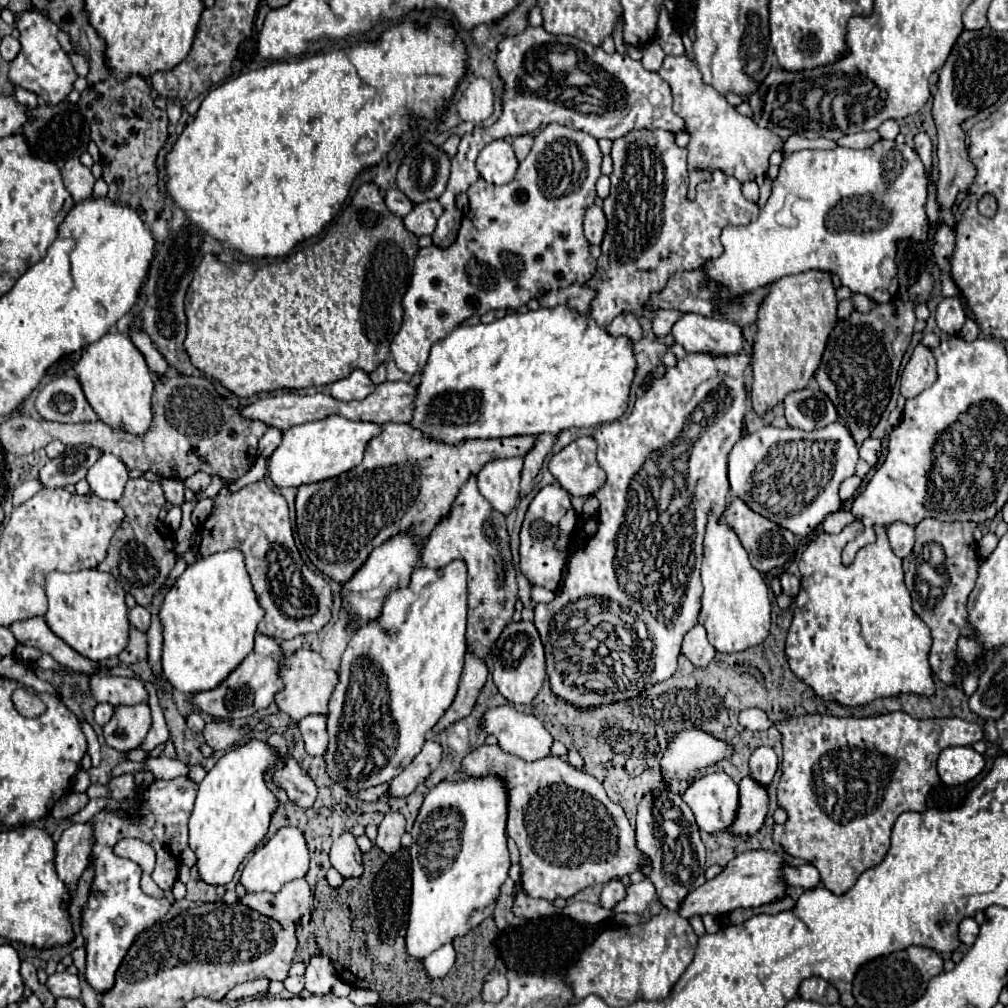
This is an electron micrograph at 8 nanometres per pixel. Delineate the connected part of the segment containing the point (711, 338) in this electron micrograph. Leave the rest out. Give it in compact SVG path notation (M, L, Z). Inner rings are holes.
M684 313L672 327L672 337L688 353L714 353L734 355L742 351L744 335L736 323Z

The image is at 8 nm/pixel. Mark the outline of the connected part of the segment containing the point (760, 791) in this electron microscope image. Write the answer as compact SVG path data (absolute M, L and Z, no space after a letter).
M744 777L738 783L738 789L740 789L740 813L736 815L736 821L728 831L738 837L752 837L764 825L764 817L768 813L768 793L766 787L756 783L752 777Z

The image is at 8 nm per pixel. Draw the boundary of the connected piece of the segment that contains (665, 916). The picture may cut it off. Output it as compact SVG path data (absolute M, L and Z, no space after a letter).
M664 907L660 915L648 923L602 931L598 939L580 953L576 965L568 969L566 981L572 985L576 1001L590 993L600 995L612 1007L624 1007L638 999L660 1001L670 995L674 983L694 959L696 945L698 937L688 919Z

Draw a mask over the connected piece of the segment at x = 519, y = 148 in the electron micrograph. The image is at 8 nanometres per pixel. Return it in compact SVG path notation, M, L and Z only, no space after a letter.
M520 135L512 141L512 147L514 147L514 153L518 157L518 161L522 161L528 153L530 153L530 147L532 147L532 137L530 135Z

